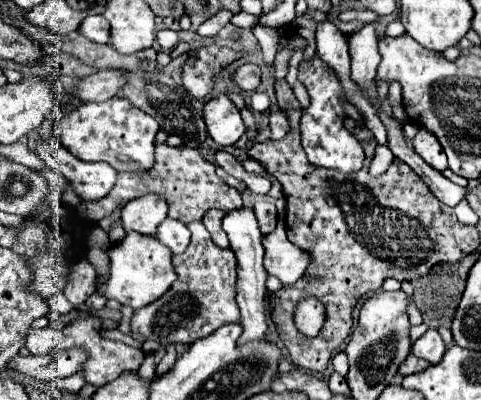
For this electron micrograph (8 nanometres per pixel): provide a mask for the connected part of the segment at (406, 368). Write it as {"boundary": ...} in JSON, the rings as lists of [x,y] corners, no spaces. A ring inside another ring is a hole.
{"boundary":[[[410,354],[410,356],[408,356],[408,360],[400,364],[398,372],[400,372],[402,376],[408,376],[408,374],[418,374],[418,372],[422,372],[426,366],[430,366],[426,360],[422,360],[422,358],[416,358],[414,354]]]}

